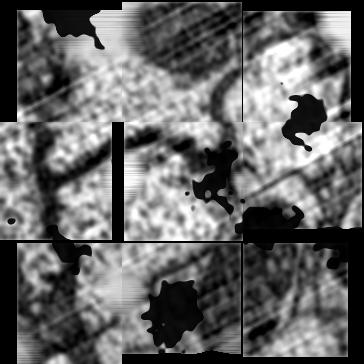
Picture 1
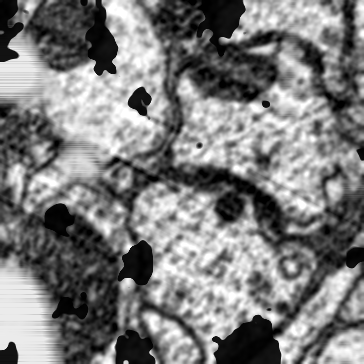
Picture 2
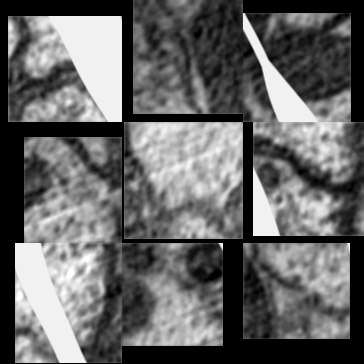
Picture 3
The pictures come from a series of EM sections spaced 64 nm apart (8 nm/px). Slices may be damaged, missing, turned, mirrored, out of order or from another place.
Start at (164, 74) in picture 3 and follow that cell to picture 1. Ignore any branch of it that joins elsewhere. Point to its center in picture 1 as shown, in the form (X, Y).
(306, 302)

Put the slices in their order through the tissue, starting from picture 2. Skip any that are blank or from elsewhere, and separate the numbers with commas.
2, 3, 1

